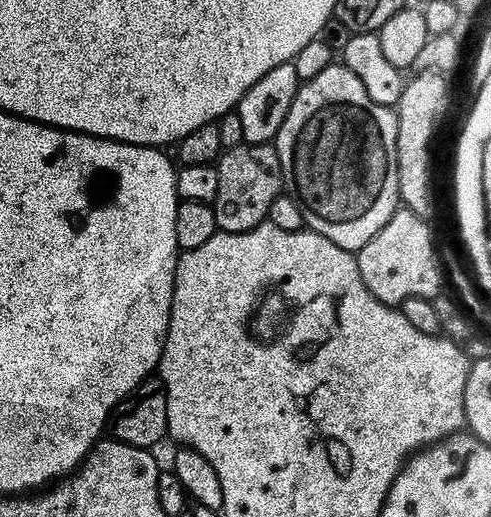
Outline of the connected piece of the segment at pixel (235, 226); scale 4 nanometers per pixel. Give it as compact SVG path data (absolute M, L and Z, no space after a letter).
M240 144L225 150L217 162L220 187L214 200L214 214L223 233L243 233L263 224L270 216L272 203L284 189L282 161L273 144Z

